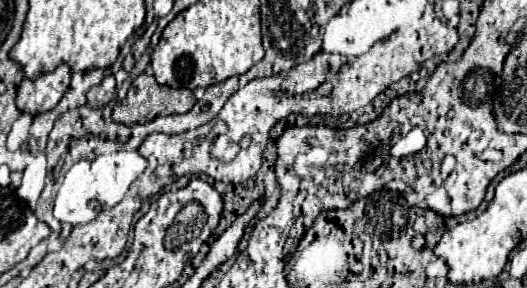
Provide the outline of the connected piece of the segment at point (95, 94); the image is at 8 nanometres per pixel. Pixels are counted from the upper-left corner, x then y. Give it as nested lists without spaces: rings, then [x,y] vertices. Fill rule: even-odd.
[[[106,75],[104,81],[100,85],[96,85],[94,89],[90,89],[90,93],[86,97],[88,97],[88,105],[92,109],[100,109],[106,103],[117,100],[117,83],[114,75]]]

